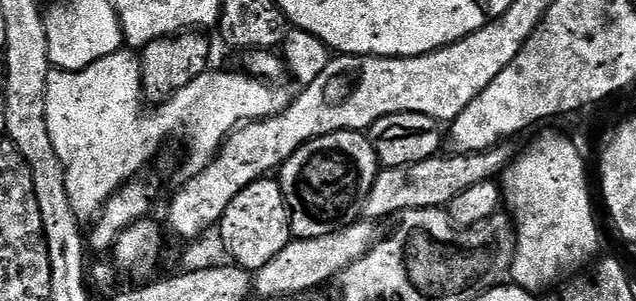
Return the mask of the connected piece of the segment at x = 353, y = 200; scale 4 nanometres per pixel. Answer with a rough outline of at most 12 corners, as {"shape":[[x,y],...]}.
{"shape":[[365,132],[304,143],[280,184],[297,240],[363,216],[380,172]]}

